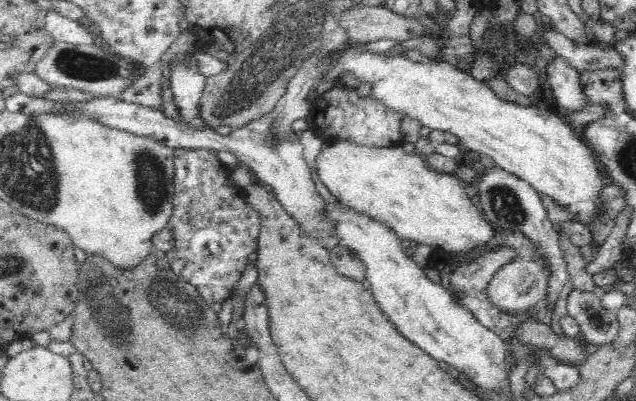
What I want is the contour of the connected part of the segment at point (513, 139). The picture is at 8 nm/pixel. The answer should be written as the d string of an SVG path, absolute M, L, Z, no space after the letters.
M356 44L344 49L332 62L334 68L327 73L327 80L332 81L338 74L344 73L357 83L372 83L372 93L382 103L389 105L391 109L404 111L407 117L422 121L431 130L442 129L454 133L473 155L484 154L490 157L498 166L530 183L540 194L552 197L558 206L572 213L574 221L592 229L594 221L606 209L606 203L602 200L603 190L610 185L611 180L607 178L597 154L587 145L581 131L573 129L558 115L535 105L525 106L504 101L486 84L470 76L470 73L462 72L456 66L443 61L413 62L408 55L372 53L364 50L364 45Z

